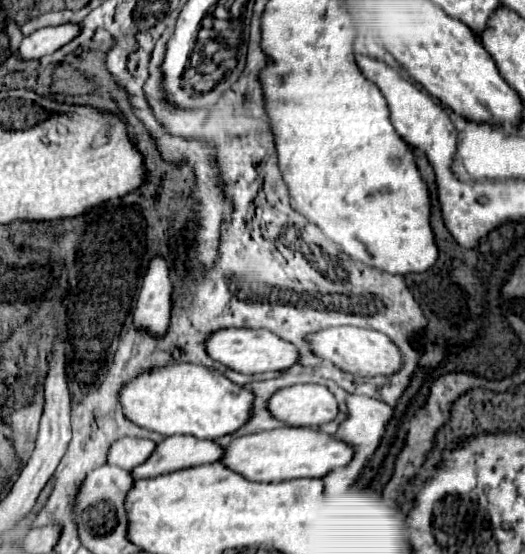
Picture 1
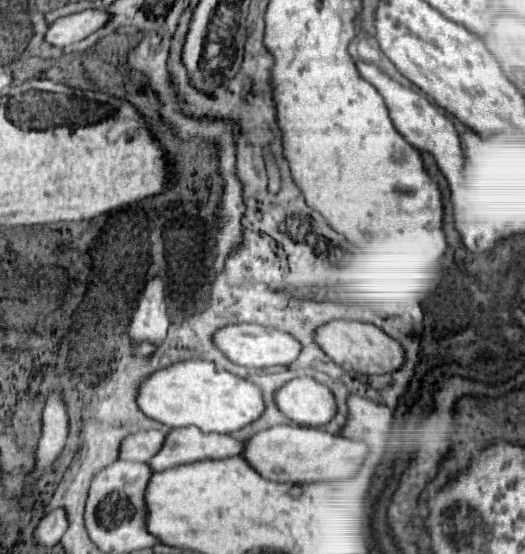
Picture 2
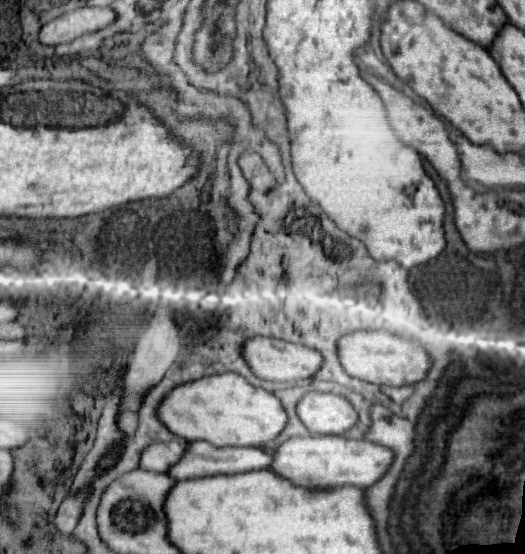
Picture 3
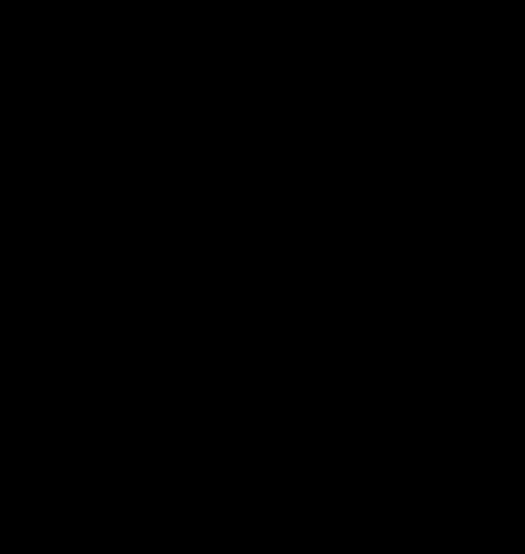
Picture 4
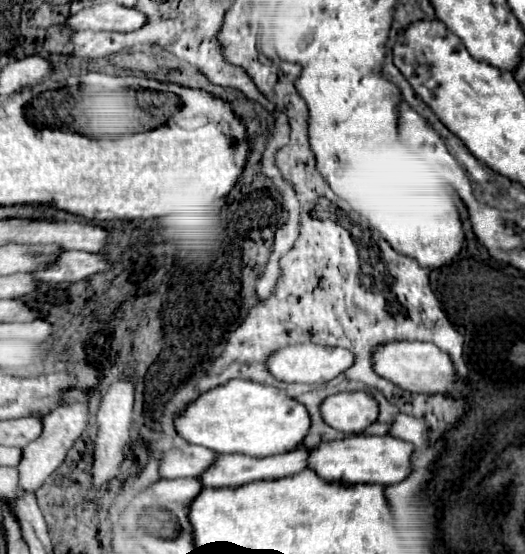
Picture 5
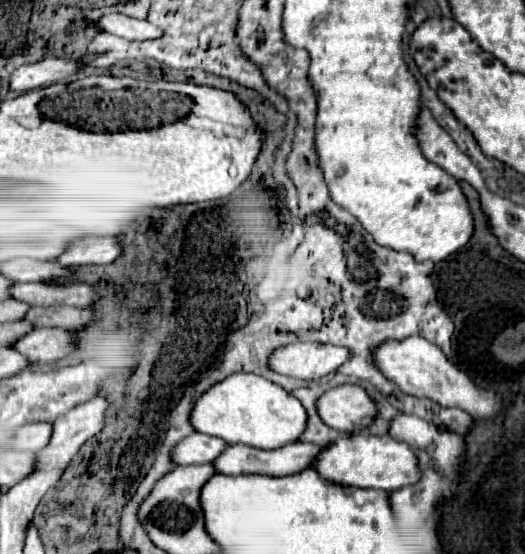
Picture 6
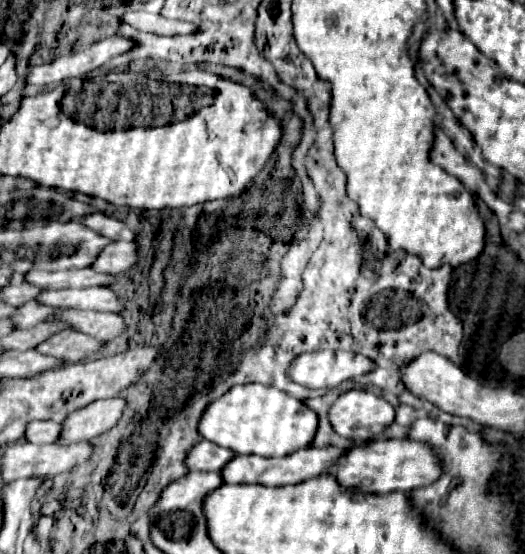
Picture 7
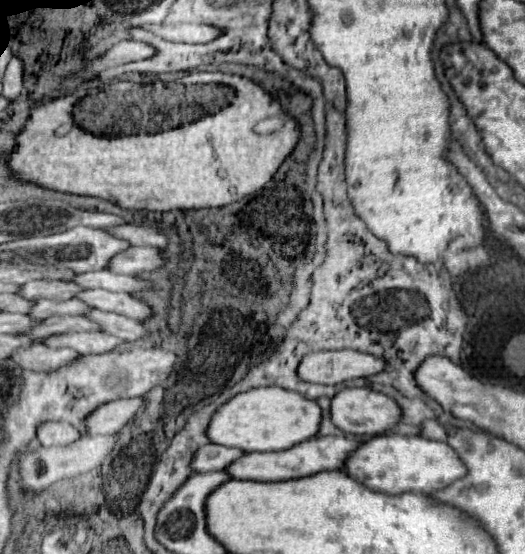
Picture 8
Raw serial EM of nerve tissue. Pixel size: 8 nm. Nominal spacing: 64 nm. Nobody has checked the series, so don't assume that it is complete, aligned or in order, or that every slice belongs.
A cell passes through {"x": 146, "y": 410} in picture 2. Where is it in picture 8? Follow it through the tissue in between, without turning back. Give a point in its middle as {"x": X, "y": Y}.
{"x": 262, "y": 419}

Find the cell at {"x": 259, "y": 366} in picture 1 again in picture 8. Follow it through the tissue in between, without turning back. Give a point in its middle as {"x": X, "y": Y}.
{"x": 327, "y": 367}

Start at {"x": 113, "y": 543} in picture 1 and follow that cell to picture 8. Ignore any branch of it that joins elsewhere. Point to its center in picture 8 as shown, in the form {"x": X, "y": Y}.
{"x": 180, "y": 524}

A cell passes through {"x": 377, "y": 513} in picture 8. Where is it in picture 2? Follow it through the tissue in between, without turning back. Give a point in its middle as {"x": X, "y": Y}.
{"x": 257, "y": 529}

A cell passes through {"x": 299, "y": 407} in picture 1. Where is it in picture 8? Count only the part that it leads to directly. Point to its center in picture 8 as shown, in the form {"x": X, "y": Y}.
{"x": 357, "y": 410}

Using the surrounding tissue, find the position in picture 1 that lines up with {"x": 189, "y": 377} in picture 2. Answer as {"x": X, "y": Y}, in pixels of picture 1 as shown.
{"x": 190, "y": 387}

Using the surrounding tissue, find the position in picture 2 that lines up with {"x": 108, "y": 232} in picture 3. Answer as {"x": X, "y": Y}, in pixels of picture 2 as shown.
{"x": 119, "y": 232}

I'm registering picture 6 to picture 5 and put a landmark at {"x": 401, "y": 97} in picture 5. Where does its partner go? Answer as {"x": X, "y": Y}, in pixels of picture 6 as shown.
{"x": 408, "y": 89}

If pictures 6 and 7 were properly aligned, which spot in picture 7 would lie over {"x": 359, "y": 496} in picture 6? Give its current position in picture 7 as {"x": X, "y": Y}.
{"x": 361, "y": 497}

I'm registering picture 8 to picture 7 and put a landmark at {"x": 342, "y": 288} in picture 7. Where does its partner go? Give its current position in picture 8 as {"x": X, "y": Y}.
{"x": 335, "y": 294}

